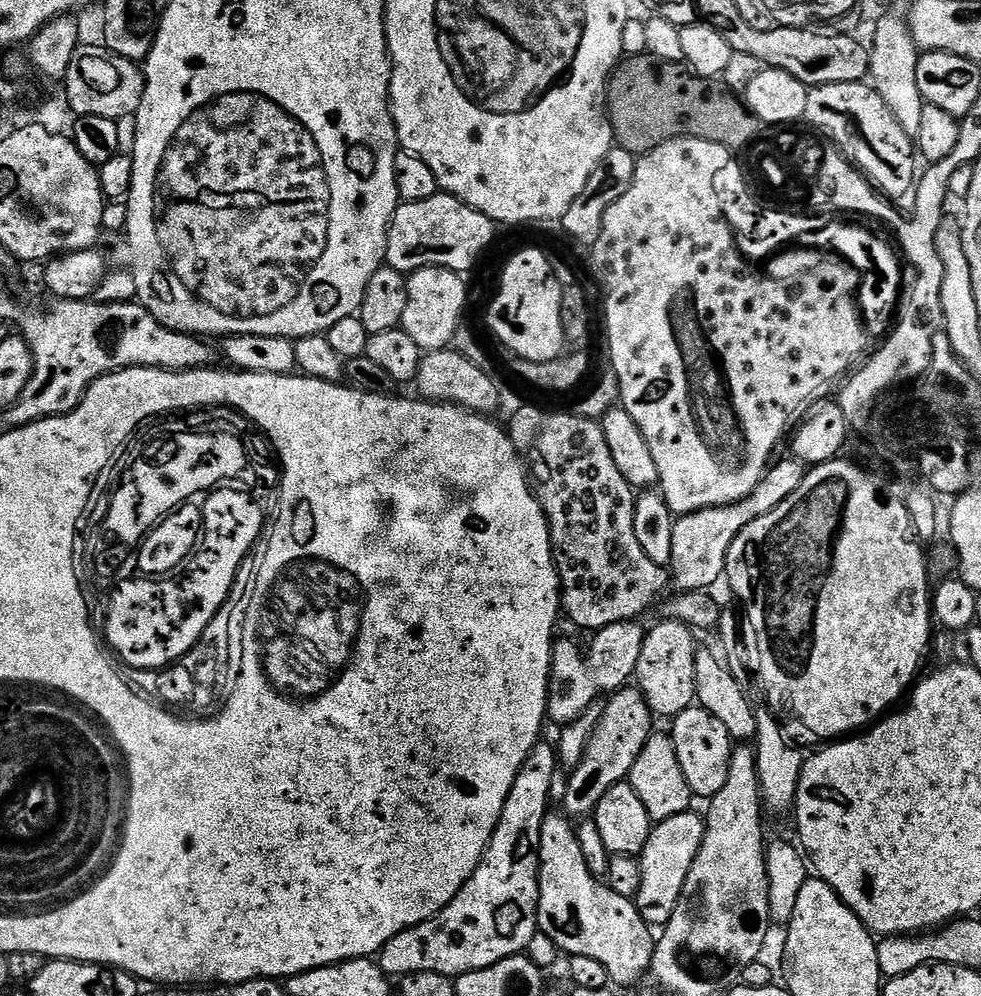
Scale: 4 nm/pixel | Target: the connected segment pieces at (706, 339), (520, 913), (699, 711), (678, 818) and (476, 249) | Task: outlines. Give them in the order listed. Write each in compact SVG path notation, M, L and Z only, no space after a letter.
M671 140L650 150L645 156L637 159L634 182L630 182L630 190L626 190L626 194L622 194L622 198L618 198L618 202L614 202L614 206L610 206L610 210L606 210L606 218L602 222L602 234L598 234L598 242L591 245L590 248L592 264L596 267L601 282L604 283L605 294L608 295L608 301L604 304L604 320L608 323L608 352L612 355L610 368L616 372L620 383L619 403L630 414L630 418L634 418L634 422L638 422L638 430L642 430L642 438L646 438L646 442L650 446L650 454L654 454L654 466L658 466L658 478L660 479L658 491L677 517L686 516L690 512L697 512L703 508L720 508L723 504L737 504L748 497L759 486L760 479L764 477L765 472L773 463L772 451L779 446L780 439L784 435L787 437L801 423L802 417L805 415L804 407L811 400L819 401L821 399L821 397L819 398L820 391L830 387L836 379L839 381L841 378L847 377L861 363L862 357L865 355L864 332L860 332L860 324L856 324L856 308L852 308L852 272L848 272L848 268L844 268L844 264L840 264L840 260L828 260L828 256L802 256L796 260L787 260L784 263L783 271L773 280L767 280L760 277L760 273L751 269L745 261L737 258L732 250L732 240L729 240L729 231L725 228L725 219L717 207L715 192L712 191L712 179L716 177L716 172L733 163L733 160L733 153L729 152L726 146L718 146L714 142L702 142L701 140Z
M551 743L537 744L535 750L526 758L524 768L518 774L506 798L502 818L490 838L488 849L484 851L484 856L474 874L470 874L466 886L462 886L462 890L458 890L455 898L434 918L390 938L388 945L378 953L380 969L389 978L399 978L422 970L455 978L461 976L463 972L494 966L494 962L502 962L502 958L521 955L527 949L530 938L534 938L534 934L538 931L536 907L540 897L540 831L544 817L549 811L548 795L553 795L554 792L550 786L550 778L554 778L557 774L557 749Z
M693 706L680 713L671 721L670 735L674 742L674 750L678 754L678 762L682 766L682 774L686 774L686 782L690 786L693 797L711 798L722 790L726 783L726 774L730 766L734 741L726 726L716 717L712 717L706 709Z
M696 810L674 814L674 818L661 820L653 827L646 846L640 851L638 859L641 882L634 899L636 909L648 925L667 924L672 912L676 909L676 903L682 894L682 886L686 882L686 874L690 874L690 866L694 866L694 858L698 858L698 850L702 846L704 821L705 817L701 813L699 816Z
M438 194L426 202L401 203L392 215L386 246L387 267L405 274L419 268L449 268L452 272L468 274L476 259L492 244L497 225L486 214L464 204L457 196Z

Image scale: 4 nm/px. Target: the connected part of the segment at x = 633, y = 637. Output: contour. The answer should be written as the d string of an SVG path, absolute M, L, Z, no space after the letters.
M623 620L599 629L583 656L572 640L557 639L552 645L552 669L548 683L548 715L557 726L575 722L592 703L601 699L603 692L613 694L629 687L635 677L638 658L642 658L642 646L646 635L645 625L636 620Z

